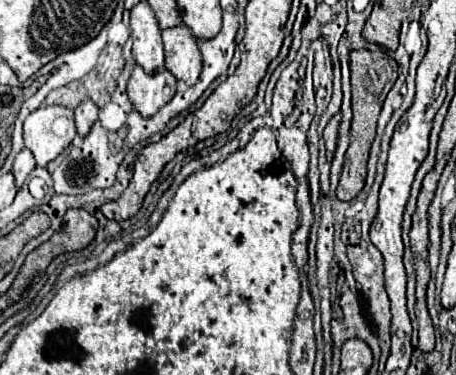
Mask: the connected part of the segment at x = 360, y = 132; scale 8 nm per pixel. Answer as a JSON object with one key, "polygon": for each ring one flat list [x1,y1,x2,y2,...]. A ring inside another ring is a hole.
{"polygon":[[351,51,351,87,353,87,353,121,351,121,351,131,349,131,349,149,345,153,345,169,341,173,341,181,337,187,337,197,341,201,351,201,357,197,357,193,365,185,365,175,367,175,367,157,371,143,375,139,375,127,377,127,377,117,381,111,381,105,397,81,397,63,387,51]]}

